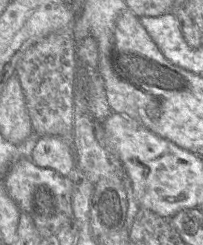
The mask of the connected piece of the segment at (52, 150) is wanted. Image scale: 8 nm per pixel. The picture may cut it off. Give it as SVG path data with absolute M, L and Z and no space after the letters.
M41 136L31 154L32 161L41 168L49 168L68 175L76 168L72 145L58 136Z

